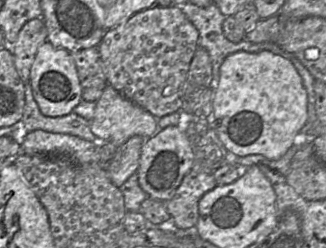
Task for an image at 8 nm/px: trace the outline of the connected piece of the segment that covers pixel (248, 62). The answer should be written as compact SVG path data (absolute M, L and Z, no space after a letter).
M262 50L234 52L223 60L212 100L211 127L229 154L260 154L277 160L306 123L307 93L289 58Z

